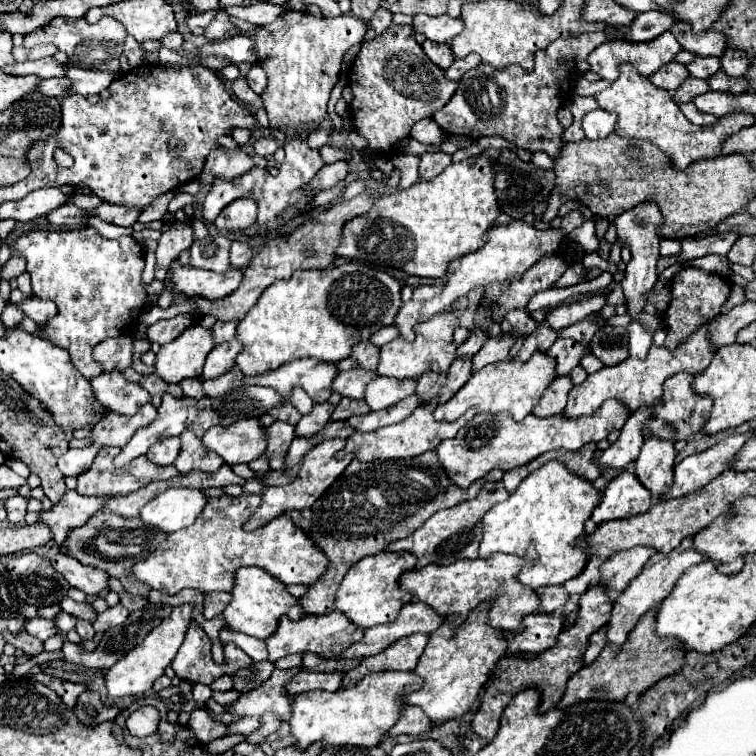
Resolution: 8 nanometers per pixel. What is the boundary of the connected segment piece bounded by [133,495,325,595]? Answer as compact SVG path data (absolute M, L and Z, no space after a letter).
M257 495L209 497L209 501L205 503L205 507L199 513L197 521L193 525L189 525L187 529L181 529L181 531L169 535L167 541L161 543L161 549L157 549L145 561L135 563L133 565L133 575L141 583L147 583L151 589L157 589L157 591L167 593L167 595L175 595L175 593L179 593L179 591L183 591L187 587L199 589L201 593L231 591L235 571L239 567L245 567L245 565L261 567L261 569L265 569L269 575L273 575L275 579L279 579L285 585L287 583L311 585L313 581L317 581L325 573L325 557L321 555L321 551L317 551L317 547L313 547L313 543L309 543L309 537L299 527L295 527L293 521L289 521L285 515L273 519L273 523L267 523L261 529L255 529L251 533L243 531L243 523L257 509L257 503L259 503Z

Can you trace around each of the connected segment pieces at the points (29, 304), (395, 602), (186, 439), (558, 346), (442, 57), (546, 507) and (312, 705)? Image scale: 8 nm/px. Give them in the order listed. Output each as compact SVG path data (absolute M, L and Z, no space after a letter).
M36 296L25 299L19 303L19 308L28 318L34 320L39 325L45 324L57 313L57 308L54 302L40 299Z
M377 553L373 557L361 559L339 583L335 593L335 609L347 615L347 619L361 629L393 621L397 617L397 611L413 599L407 591L401 591L397 587L397 579L401 573L411 571L415 563L417 559L409 553Z
M183 431L179 435L181 439L181 451L179 457L175 459L175 467L181 475L189 473L189 471L205 471L205 473L213 473L223 465L223 459L219 455L213 455L209 451L205 451L205 447L201 447L201 439L193 435L193 431Z
M557 339L551 349L545 351L545 355L549 355L551 359L555 359L555 373L557 377L567 375L571 369L575 369L579 365L579 359L589 351L589 347L583 347L581 343L573 341L573 339Z
M425 41L423 43L423 51L425 55L431 59L431 63L435 63L437 67L441 67L443 71L455 61L453 53L449 51L447 43L433 43L433 41Z
M551 461L537 471L533 471L517 491L503 503L491 507L483 523L483 539L479 545L479 559L487 559L493 553L511 553L525 559L529 545L535 545L537 559L531 559L517 575L519 583L539 589L545 585L561 585L577 577L587 555L577 545L577 537L583 535L583 523L591 517L593 509L599 505L599 491L591 487L589 481L571 475L563 463Z
M375 671L365 675L357 685L349 689L339 689L333 693L311 691L311 693L295 695L291 699L291 719L289 719L295 747L301 751L313 743L321 743L323 747L379 745L385 733L395 725L403 709L401 703L397 703L397 695L401 691L413 691L421 685L423 685L423 679L413 673Z

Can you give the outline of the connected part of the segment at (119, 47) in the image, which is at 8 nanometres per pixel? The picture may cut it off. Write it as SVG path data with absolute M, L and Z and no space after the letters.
M103 17L97 23L87 23L85 19L53 19L49 27L41 27L41 31L33 31L25 35L23 47L31 49L35 45L47 45L53 43L59 51L63 51L69 59L67 63L81 69L95 69L95 71L109 71L119 73L119 57L123 53L123 39L125 39L125 27L121 21L113 17Z

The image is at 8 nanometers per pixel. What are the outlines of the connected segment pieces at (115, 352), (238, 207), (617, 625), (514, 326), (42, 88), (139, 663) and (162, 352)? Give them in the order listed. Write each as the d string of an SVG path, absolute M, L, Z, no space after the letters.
M127 335L111 337L93 347L93 359L103 367L103 371L123 371L129 367L129 359L133 355L133 339Z
M241 199L229 203L229 207L221 211L221 215L212 225L217 231L235 231L235 229L249 227L255 221L257 221L257 203L251 199L249 201Z
M691 537L685 539L685 543L681 543L681 547L675 547L669 555L653 555L647 565L643 567L641 575L637 575L637 579L633 579L633 585L629 585L625 589L625 593L621 593L615 603L613 603L613 613L611 613L611 621L607 623L607 643L621 647L629 635L629 631L635 627L635 623L653 607L657 607L675 587L675 583L681 579L681 575L693 567L699 565L701 561L705 561L705 555L693 551L693 541Z
M509 311L509 313L505 313L501 327L505 327L505 331L513 331L521 339L525 339L531 331L537 329L537 323L529 317L527 311Z
M55 77L55 79L45 79L37 85L37 91L47 95L47 97L63 97L65 95L65 87L69 87L69 81L65 81L65 77Z
M177 605L169 619L157 625L141 645L137 645L133 651L129 651L129 655L125 655L121 661L117 661L111 669L105 671L105 687L109 701L117 701L119 697L135 697L153 687L153 681L165 673L165 667L171 665L175 653L183 643L187 625L191 621L191 609L191 605Z
M201 325L187 327L177 339L161 345L155 357L155 373L167 383L199 377L207 353L213 349L211 331Z

